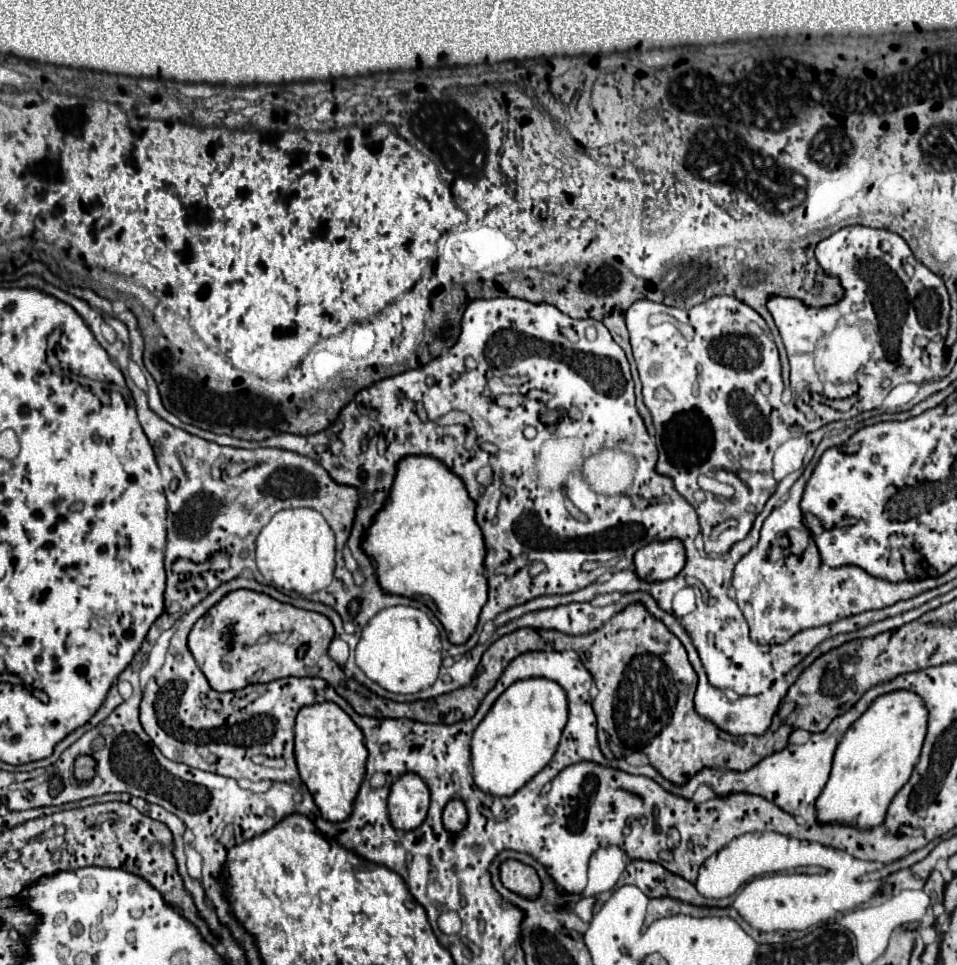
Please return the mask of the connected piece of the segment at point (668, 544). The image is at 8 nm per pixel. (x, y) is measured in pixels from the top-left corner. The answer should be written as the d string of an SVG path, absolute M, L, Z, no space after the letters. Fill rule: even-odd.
M671 538L671 540L655 540L647 546L643 546L641 550L637 550L635 554L635 572L639 572L639 578L645 580L669 580L673 576L677 576L681 572L681 568L685 566L685 546L679 538Z

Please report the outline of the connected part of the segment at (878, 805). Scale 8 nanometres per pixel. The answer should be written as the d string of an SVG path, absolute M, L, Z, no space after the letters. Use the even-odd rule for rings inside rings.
M893 690L893 692L879 696L867 708L867 712L855 724L851 724L851 728L845 732L843 740L837 746L837 752L833 756L831 776L817 800L819 822L851 824L851 820L855 820L859 828L879 826L887 812L887 804L893 800L895 792L899 792L899 788L909 780L919 760L921 746L927 734L927 724L929 724L929 710L917 692Z

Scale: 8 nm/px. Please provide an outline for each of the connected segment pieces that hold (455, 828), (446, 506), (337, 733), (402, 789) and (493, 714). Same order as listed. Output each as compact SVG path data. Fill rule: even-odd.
M449 800L443 810L443 824L449 832L459 832L467 824L467 808L463 800Z
M403 456L397 462L397 474L389 498L375 514L369 530L361 538L361 548L375 560L375 576L383 592L425 602L431 598L431 610L443 624L453 644L463 644L475 632L481 608L487 602L485 576L485 538L477 524L475 500L469 496L463 480L433 456Z
M315 702L301 708L295 722L295 760L299 776L309 788L321 816L329 822L345 820L365 778L367 748L357 724L333 702Z
M407 772L391 784L389 818L397 830L421 826L429 808L429 788L419 774Z
M547 678L513 682L491 706L473 732L471 766L475 784L491 796L511 796L553 758L567 724L567 698L563 688Z

